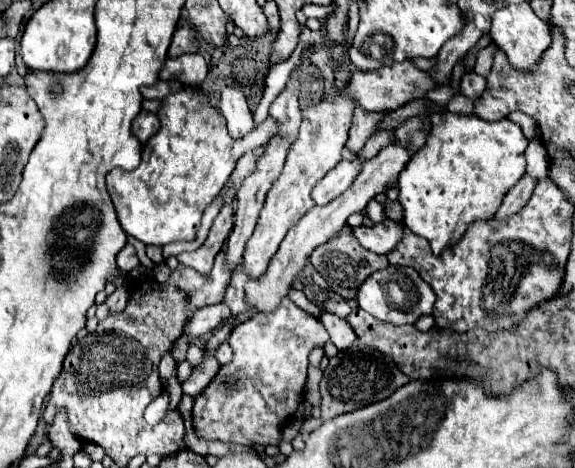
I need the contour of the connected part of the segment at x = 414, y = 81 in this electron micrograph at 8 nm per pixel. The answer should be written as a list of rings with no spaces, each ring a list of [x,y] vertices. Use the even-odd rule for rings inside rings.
[[[409,60],[397,62],[393,66],[385,66],[381,70],[373,72],[355,72],[349,80],[349,96],[357,98],[361,106],[369,112],[383,112],[383,110],[395,110],[401,108],[405,102],[411,102],[415,98],[423,98],[427,90],[431,90],[435,84],[431,78],[427,78],[425,72],[417,70]]]

